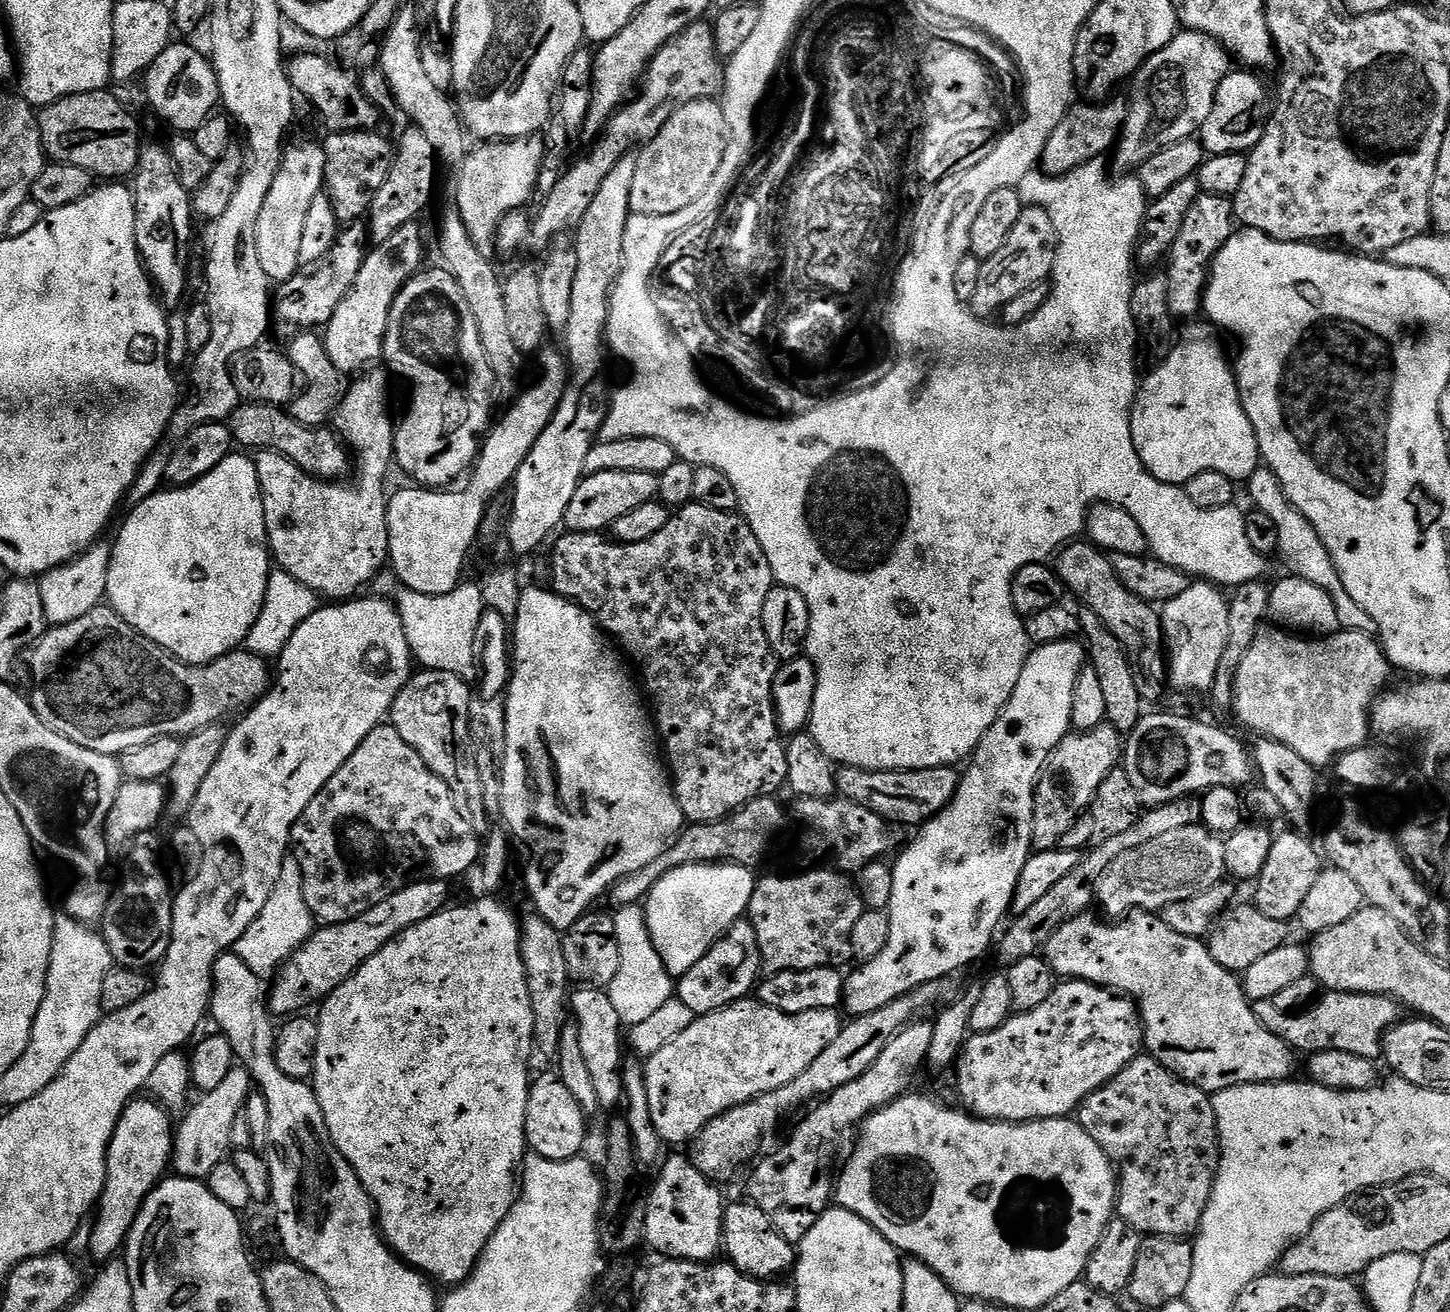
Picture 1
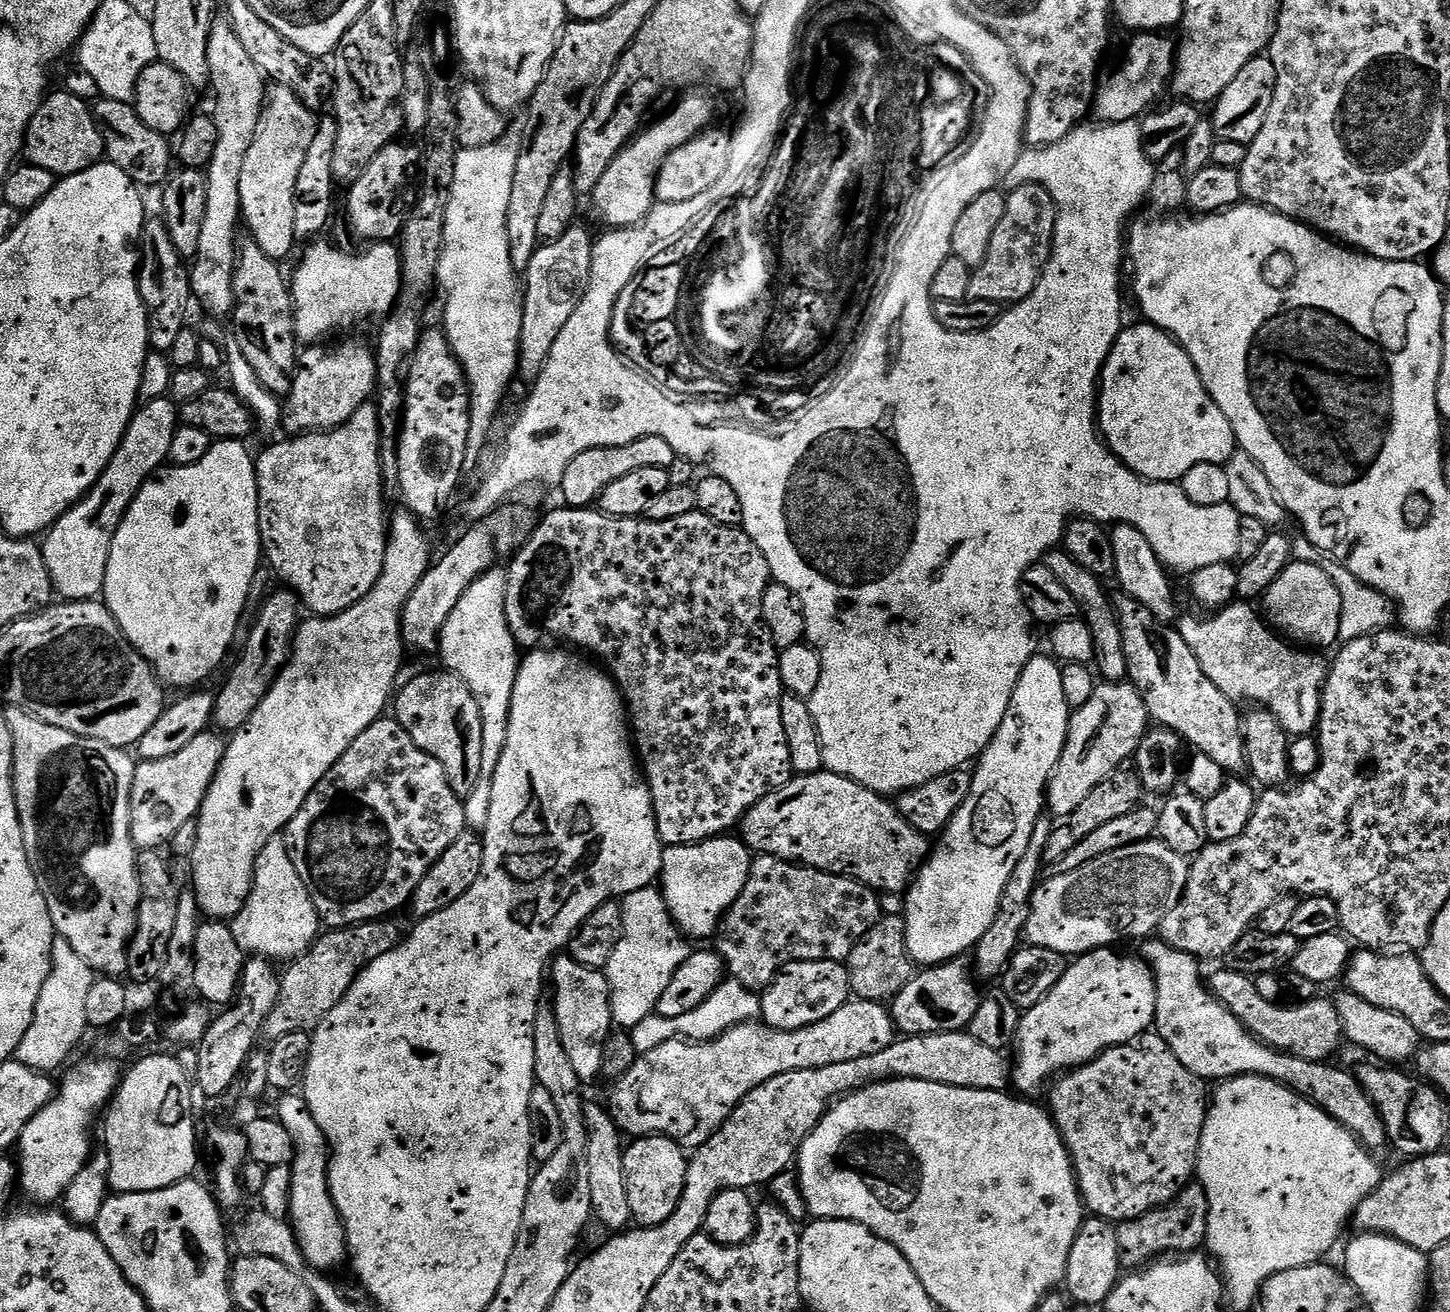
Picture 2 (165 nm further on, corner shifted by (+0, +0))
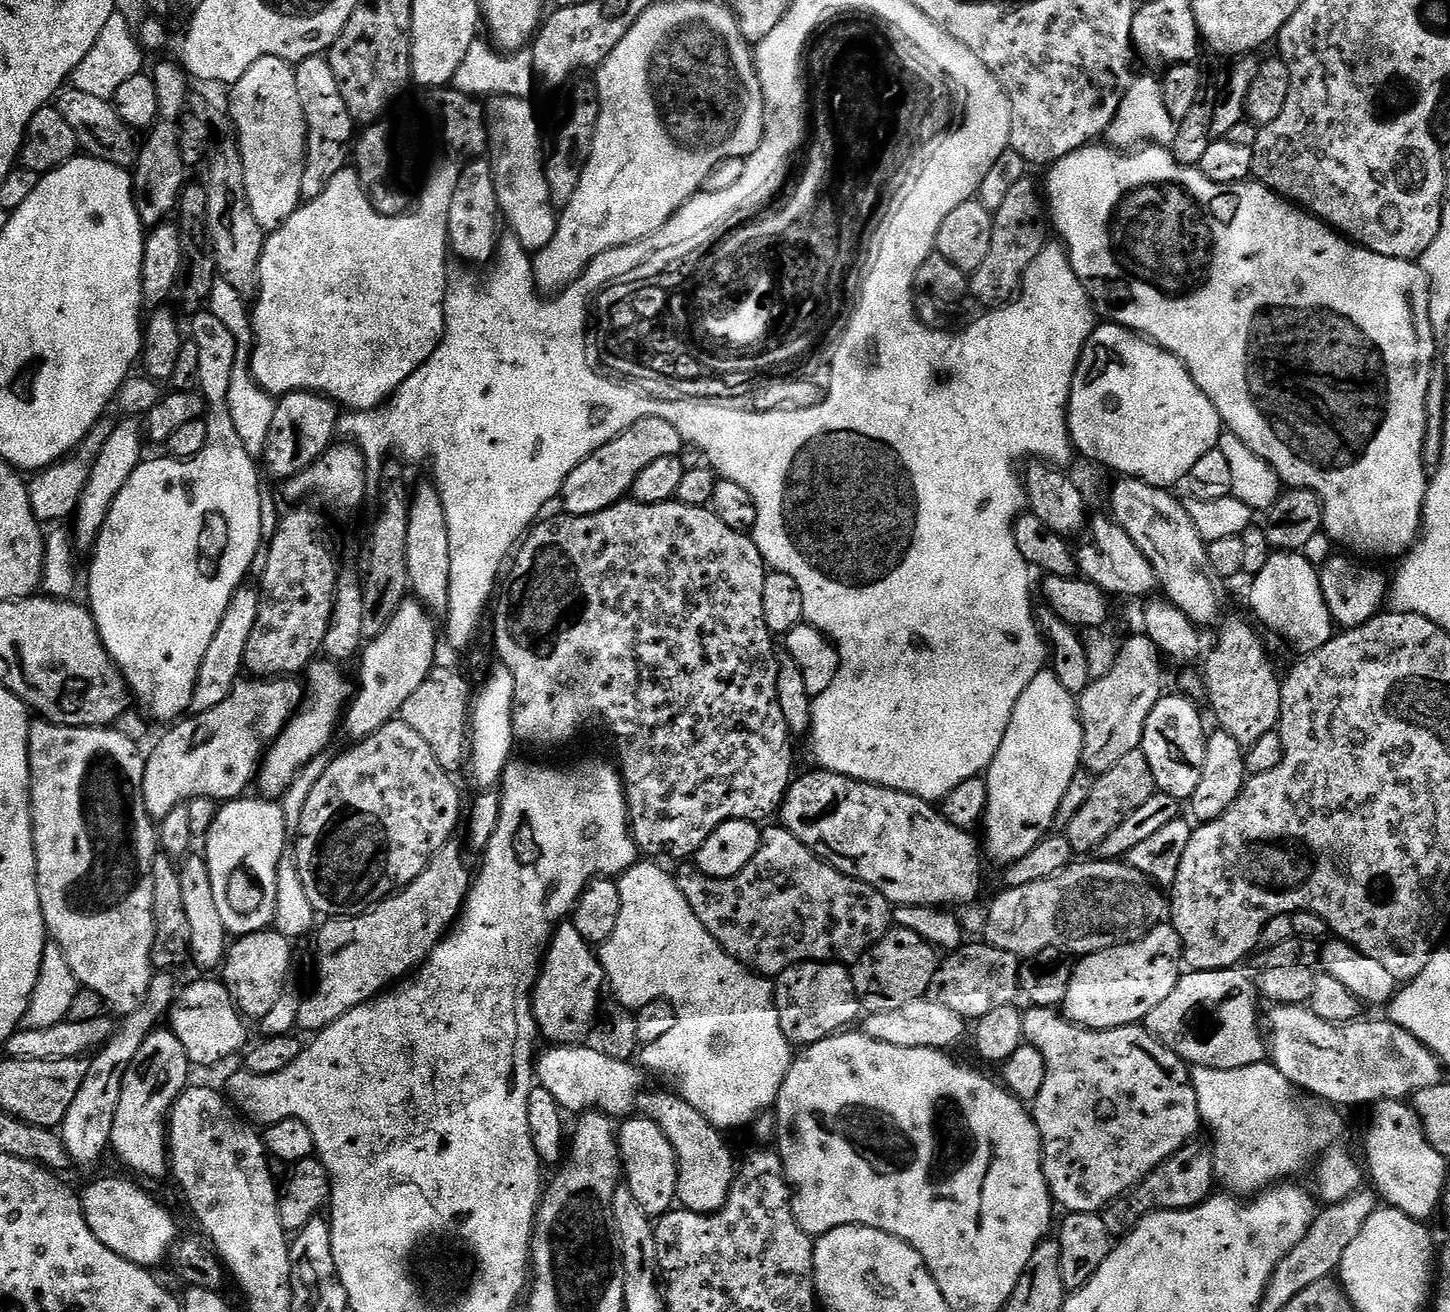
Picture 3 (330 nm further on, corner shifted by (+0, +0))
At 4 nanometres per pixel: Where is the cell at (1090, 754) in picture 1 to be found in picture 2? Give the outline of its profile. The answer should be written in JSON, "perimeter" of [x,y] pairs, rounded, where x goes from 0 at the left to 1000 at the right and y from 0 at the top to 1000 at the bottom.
{"perimeter":[[[779,520],[757,521],[752,535],[737,545],[732,578],[730,578],[730,584],[723,594],[722,618],[726,618],[726,623],[739,623],[741,617],[746,614],[747,610],[752,606],[752,602],[754,602],[754,599],[757,599],[757,596],[783,577],[783,569],[792,555],[793,546],[789,531],[783,523]]]}

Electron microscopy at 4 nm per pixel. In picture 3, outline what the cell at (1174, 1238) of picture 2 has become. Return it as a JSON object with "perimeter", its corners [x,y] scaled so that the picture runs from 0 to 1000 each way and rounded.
{"perimeter":[[[828,870],[821,871],[807,883],[804,883],[804,886],[799,887],[780,909],[777,909],[776,912],[772,912],[761,921],[760,926],[763,931],[763,938],[768,944],[774,944],[794,924],[818,922],[826,919],[837,911],[836,902],[839,902],[839,889],[836,887],[835,877],[831,873],[830,875]]]}

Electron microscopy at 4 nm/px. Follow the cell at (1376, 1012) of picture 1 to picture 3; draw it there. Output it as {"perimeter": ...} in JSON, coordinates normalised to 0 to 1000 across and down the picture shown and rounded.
{"perimeter":[[[854,737],[841,738],[834,741],[817,740],[807,758],[788,778],[788,783],[798,793],[804,796],[812,806],[820,813],[837,816],[857,816],[857,813],[872,810],[873,790],[870,786],[870,774],[866,772],[867,760],[865,750],[855,742]]]}

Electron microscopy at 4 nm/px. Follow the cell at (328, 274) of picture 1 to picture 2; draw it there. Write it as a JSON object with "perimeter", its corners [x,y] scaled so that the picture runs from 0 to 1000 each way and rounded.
{"perimeter":[[[271,108],[255,123],[254,129],[239,144],[239,168],[242,178],[251,184],[272,184],[279,172],[281,159],[273,157],[274,149],[281,139],[281,133],[292,123],[292,114]]]}

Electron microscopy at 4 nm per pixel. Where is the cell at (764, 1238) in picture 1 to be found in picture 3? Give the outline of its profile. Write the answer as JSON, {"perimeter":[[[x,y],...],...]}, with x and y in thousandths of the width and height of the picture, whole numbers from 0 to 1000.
{"perimeter":[[[445,832],[440,839],[440,848],[442,851],[450,854],[457,864],[459,864],[462,873],[465,873],[468,892],[466,918],[474,924],[491,927],[497,924],[502,915],[509,887],[505,885],[505,878],[499,870],[500,864],[487,855],[487,852],[484,852],[484,849],[481,849],[471,835],[463,832]]]}

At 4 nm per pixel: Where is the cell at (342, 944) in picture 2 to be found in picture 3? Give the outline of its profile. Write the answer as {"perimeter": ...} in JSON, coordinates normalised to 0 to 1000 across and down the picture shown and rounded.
{"perimeter":[[[314,642],[306,643],[297,657],[286,669],[284,674],[281,674],[275,680],[271,680],[261,689],[239,700],[229,700],[221,704],[217,711],[218,720],[221,722],[221,729],[218,732],[218,748],[215,754],[208,761],[207,769],[205,771],[204,780],[210,783],[213,788],[221,787],[226,784],[236,773],[244,770],[248,765],[257,762],[268,752],[277,748],[282,743],[298,725],[301,716],[308,711],[310,705],[317,697],[323,678],[326,676],[326,665],[323,665],[323,659],[320,656],[321,647],[317,646]]]}

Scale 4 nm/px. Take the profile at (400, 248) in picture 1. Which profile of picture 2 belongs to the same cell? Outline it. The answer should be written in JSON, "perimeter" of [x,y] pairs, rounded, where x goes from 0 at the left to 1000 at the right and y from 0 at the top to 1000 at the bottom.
{"perimeter":[[[229,262],[227,265],[221,265],[223,264],[212,264],[212,265],[206,269],[206,280],[204,281],[204,288],[201,292],[201,296],[199,298],[197,303],[197,310],[194,314],[194,326],[199,331],[209,331],[210,329],[225,329],[227,326],[232,326],[236,325],[244,316],[244,313],[247,313],[250,308],[254,307],[257,304],[259,298],[259,269],[256,264],[251,262]]]}

